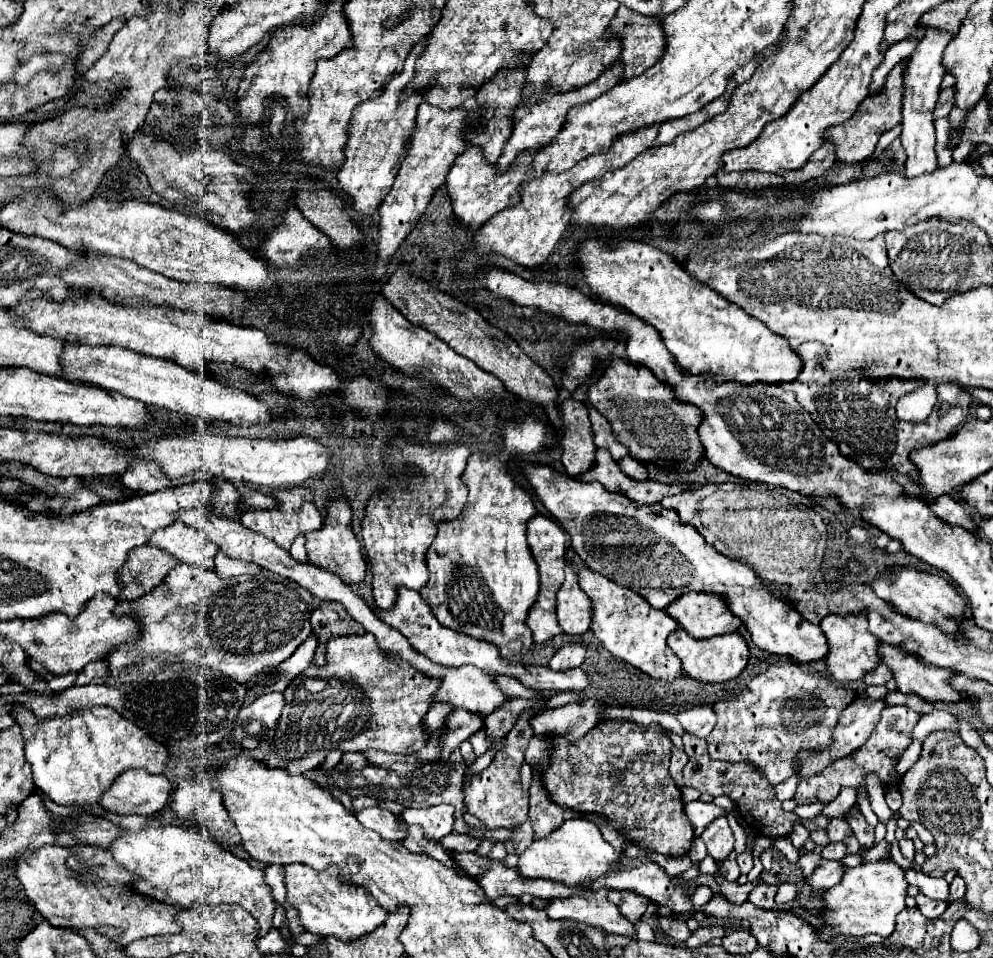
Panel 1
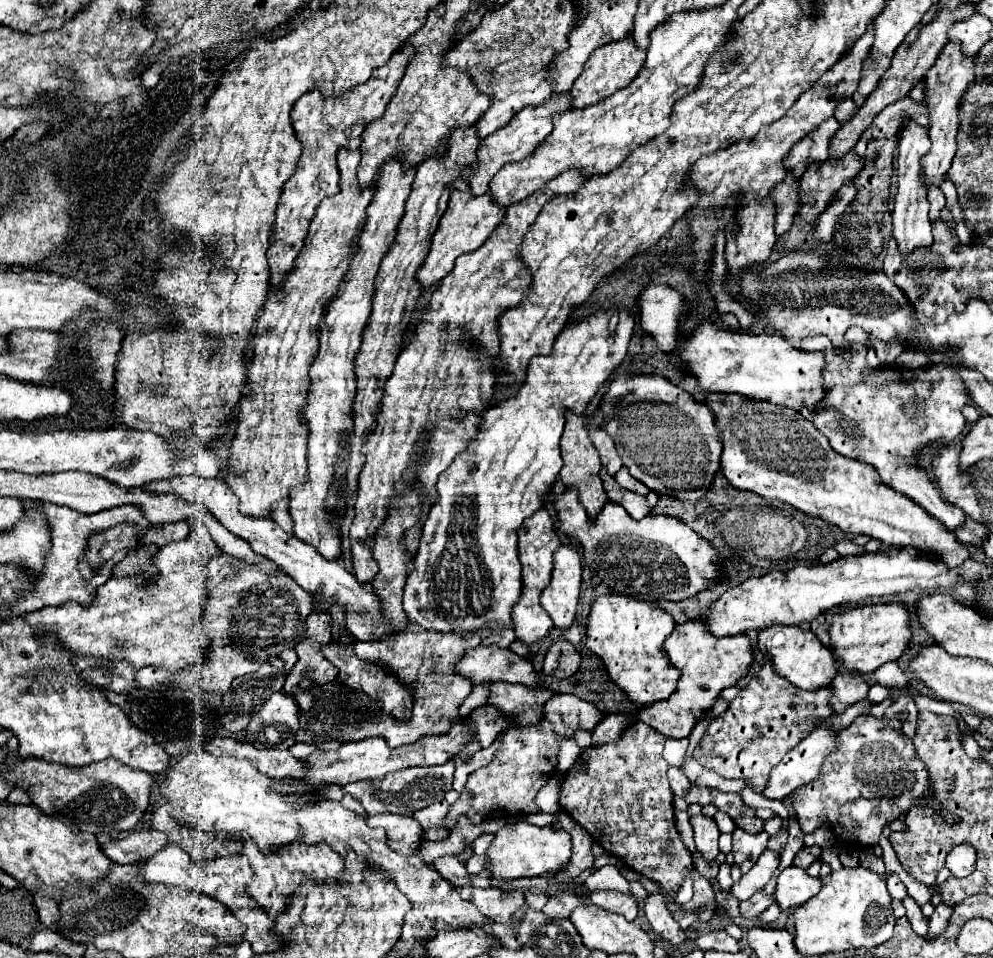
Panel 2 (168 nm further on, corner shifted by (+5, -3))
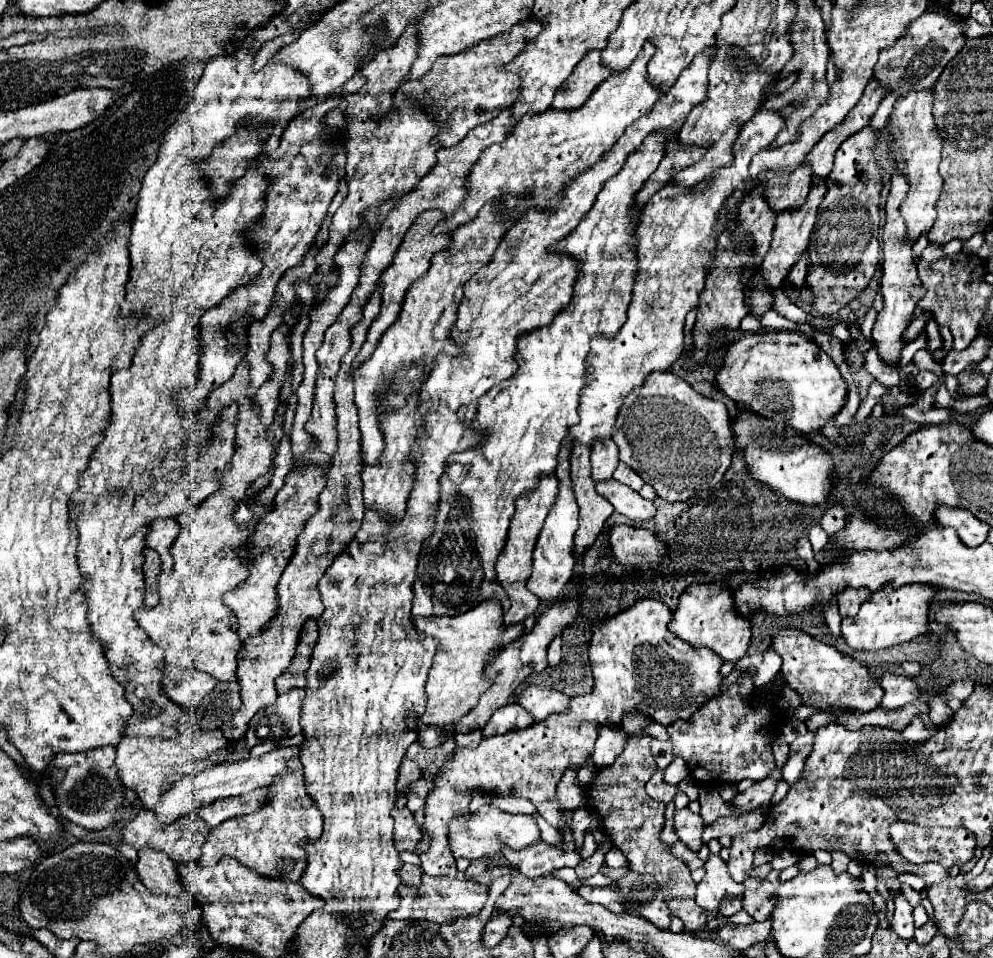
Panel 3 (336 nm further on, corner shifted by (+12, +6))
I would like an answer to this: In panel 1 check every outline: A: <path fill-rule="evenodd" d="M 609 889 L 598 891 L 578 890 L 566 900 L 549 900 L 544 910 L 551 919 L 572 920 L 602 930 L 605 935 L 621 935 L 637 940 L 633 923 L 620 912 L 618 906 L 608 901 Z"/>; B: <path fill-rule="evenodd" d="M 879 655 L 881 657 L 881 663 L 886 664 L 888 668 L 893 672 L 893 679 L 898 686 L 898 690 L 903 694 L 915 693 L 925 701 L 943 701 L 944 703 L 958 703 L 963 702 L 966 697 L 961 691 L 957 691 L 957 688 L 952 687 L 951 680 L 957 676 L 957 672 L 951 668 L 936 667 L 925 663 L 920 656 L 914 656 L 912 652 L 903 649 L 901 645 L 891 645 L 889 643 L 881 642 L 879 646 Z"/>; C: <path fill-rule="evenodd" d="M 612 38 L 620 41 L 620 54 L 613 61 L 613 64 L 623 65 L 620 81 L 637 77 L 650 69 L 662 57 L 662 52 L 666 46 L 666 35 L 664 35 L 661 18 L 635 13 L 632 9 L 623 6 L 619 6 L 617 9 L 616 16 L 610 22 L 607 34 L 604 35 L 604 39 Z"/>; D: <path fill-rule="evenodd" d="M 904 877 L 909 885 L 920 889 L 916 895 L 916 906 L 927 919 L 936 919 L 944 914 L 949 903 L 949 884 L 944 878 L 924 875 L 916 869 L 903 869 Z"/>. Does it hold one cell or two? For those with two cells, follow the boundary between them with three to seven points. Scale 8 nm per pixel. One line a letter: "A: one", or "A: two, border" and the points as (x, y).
A: one
B: one
C: one
D: two, border (920, 893), (934, 900), (947, 901)

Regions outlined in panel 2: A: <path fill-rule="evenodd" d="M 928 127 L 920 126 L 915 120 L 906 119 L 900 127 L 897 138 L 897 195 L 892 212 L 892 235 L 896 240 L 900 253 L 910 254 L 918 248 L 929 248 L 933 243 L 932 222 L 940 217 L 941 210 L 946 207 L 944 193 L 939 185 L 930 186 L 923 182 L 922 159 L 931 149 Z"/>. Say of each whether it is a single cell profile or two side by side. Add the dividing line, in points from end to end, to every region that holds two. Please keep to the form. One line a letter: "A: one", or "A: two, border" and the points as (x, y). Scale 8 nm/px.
A: two, border (929, 186), (926, 198), (929, 203), (927, 215), (931, 222)

